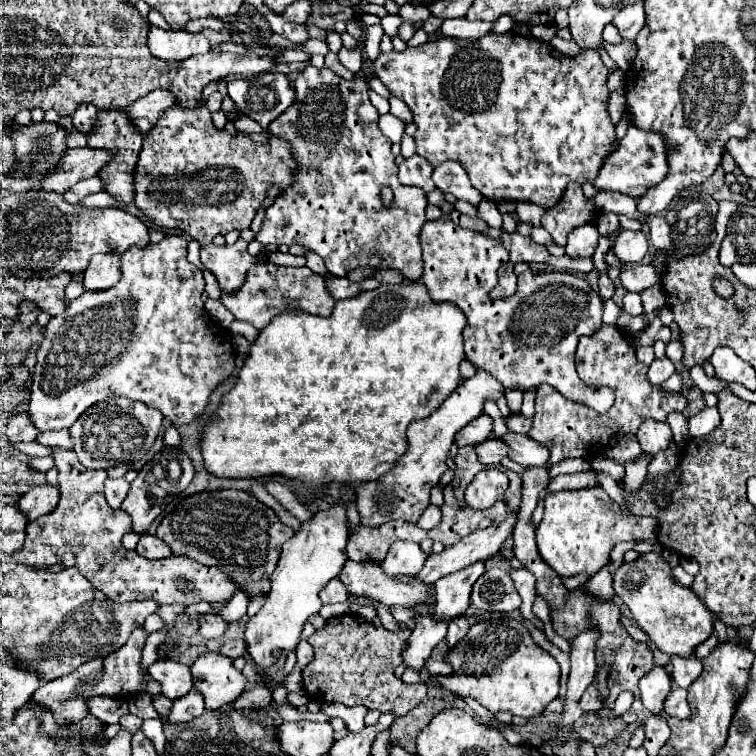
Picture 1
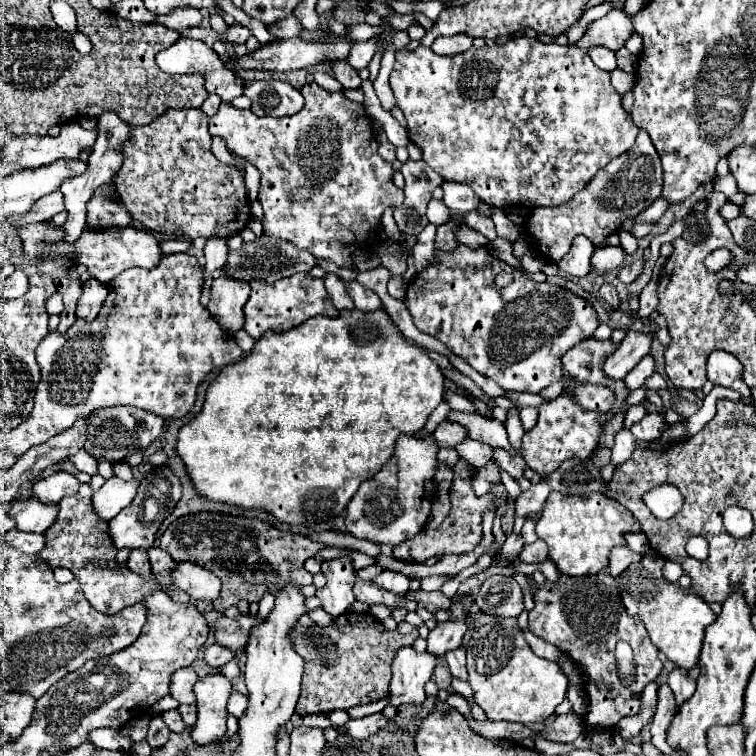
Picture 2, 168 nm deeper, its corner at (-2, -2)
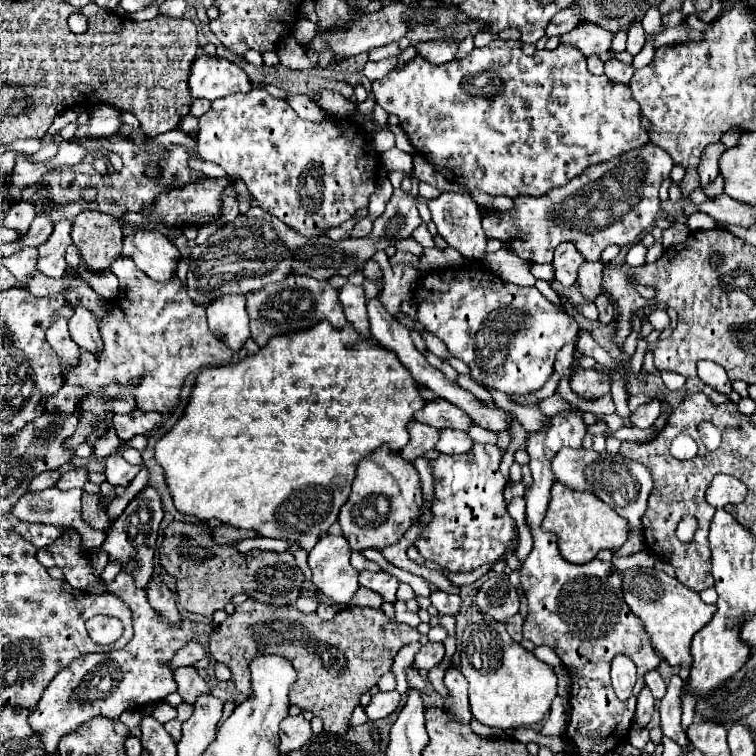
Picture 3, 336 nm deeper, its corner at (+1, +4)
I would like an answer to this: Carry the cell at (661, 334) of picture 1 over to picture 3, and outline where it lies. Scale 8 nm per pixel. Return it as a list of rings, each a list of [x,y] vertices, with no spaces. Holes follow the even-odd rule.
[[[588,369],[570,375],[570,389],[586,401],[594,401],[610,393],[610,381],[606,381],[604,373]]]

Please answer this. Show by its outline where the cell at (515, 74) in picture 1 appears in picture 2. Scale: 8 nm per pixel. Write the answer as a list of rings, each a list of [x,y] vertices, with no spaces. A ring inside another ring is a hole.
[[[517,35],[509,39],[505,45],[485,45],[485,47],[471,47],[469,51],[455,55],[455,57],[443,57],[443,55],[433,55],[431,47],[417,47],[415,51],[409,49],[399,49],[395,55],[395,67],[389,77],[389,85],[393,89],[397,107],[403,111],[407,119],[407,129],[409,129],[409,139],[421,149],[423,161],[435,169],[443,179],[453,179],[453,181],[463,181],[469,183],[475,191],[475,195],[491,207],[505,209],[508,207],[525,207],[525,209],[535,209],[535,207],[555,207],[567,203],[577,191],[581,191],[593,175],[603,169],[611,159],[619,157],[621,153],[629,151],[635,143],[639,127],[633,125],[631,115],[623,111],[621,107],[621,95],[613,89],[609,81],[609,73],[601,71],[595,67],[591,57],[587,55],[585,49],[579,49],[575,45],[557,45],[557,43],[541,43],[539,39],[529,39],[525,35]]]

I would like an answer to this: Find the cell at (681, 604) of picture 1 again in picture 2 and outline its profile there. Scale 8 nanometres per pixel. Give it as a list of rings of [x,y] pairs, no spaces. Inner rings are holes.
[[[655,553],[643,555],[641,561],[631,563],[617,577],[617,583],[621,589],[621,599],[623,599],[627,613],[639,615],[643,619],[653,645],[667,659],[671,659],[681,669],[693,669],[699,661],[705,629],[717,619],[717,615],[695,593],[691,593],[691,591],[687,593],[677,583],[669,583],[663,577],[663,563],[665,563],[665,559]]]

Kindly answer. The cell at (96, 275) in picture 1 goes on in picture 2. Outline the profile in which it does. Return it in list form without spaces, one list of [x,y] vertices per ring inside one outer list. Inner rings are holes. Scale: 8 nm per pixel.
[[[89,279],[83,285],[83,295],[77,301],[77,315],[85,317],[85,319],[95,319],[97,311],[101,309],[103,301],[107,299],[107,285],[101,283],[99,279]]]

